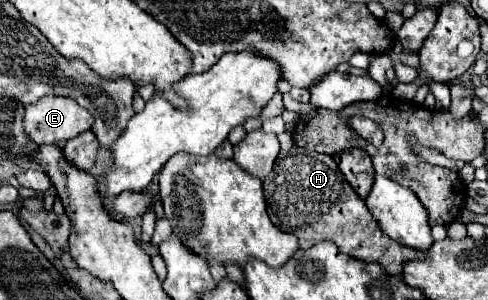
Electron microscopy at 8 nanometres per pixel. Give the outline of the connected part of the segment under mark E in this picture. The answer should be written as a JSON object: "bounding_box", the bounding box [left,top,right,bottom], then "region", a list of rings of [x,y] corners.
{"bounding_box":[25,94,93,144],"region":[[[47,94],[39,102],[25,106],[25,132],[31,136],[35,144],[57,144],[59,140],[69,140],[73,136],[79,136],[81,132],[91,130],[93,126],[93,116],[89,110],[81,108],[73,98],[65,96],[53,96]]]}

